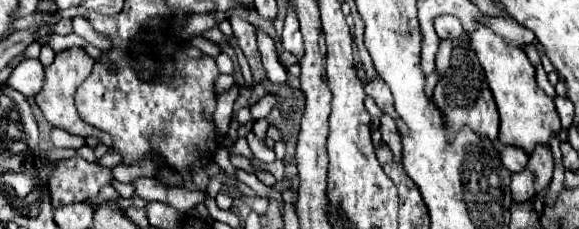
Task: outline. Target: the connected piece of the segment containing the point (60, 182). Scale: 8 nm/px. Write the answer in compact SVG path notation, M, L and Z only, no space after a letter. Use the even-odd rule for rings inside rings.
M67 158L55 164L49 178L49 196L53 200L53 208L57 208L57 204L75 204L95 198L107 184L111 184L109 168L89 164L83 158Z

